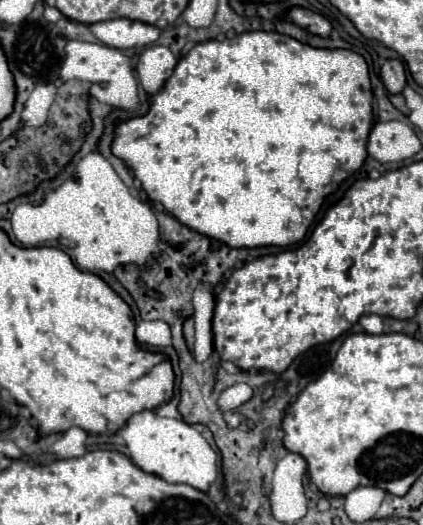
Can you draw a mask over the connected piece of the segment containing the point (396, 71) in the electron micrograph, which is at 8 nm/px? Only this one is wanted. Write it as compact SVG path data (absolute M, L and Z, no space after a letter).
M387 60L381 68L381 80L391 94L399 94L407 82L403 62L401 60Z

